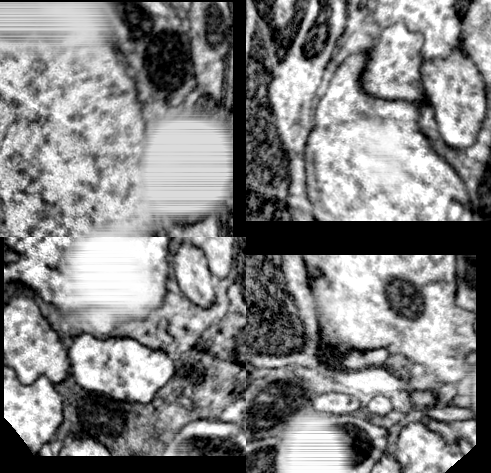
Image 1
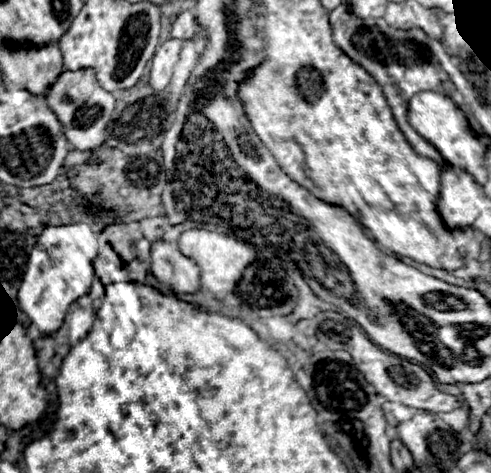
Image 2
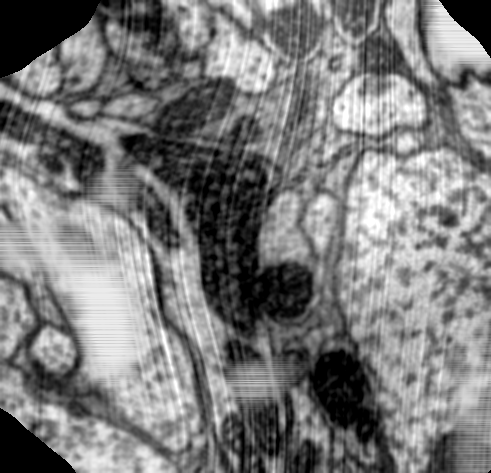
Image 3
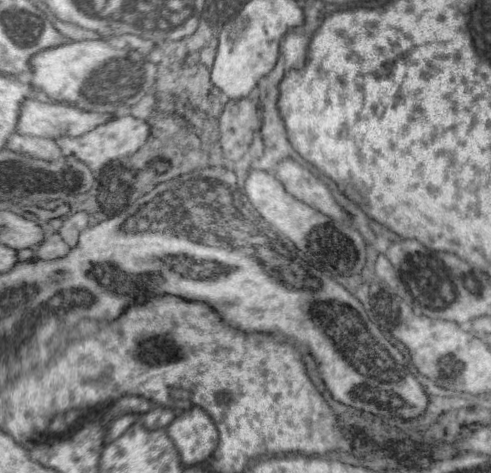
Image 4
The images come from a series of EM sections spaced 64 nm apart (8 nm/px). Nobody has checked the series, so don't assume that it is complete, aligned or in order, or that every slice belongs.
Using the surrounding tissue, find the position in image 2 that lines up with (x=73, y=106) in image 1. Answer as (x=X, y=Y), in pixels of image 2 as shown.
(x=266, y=437)

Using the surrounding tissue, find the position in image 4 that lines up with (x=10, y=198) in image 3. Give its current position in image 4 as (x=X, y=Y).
(x=69, y=385)

